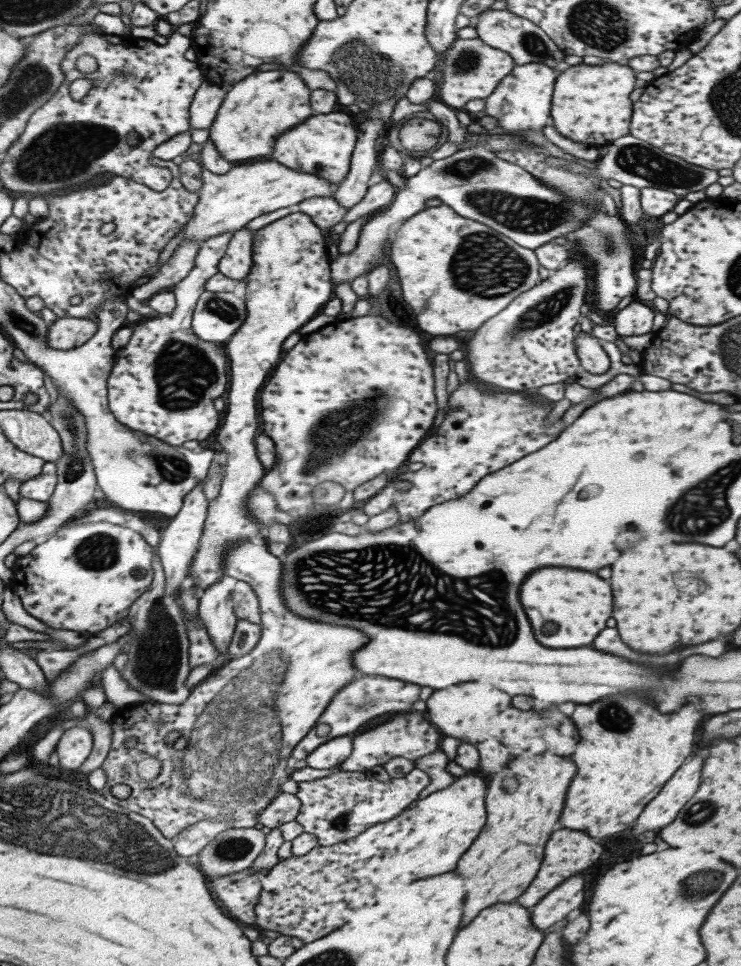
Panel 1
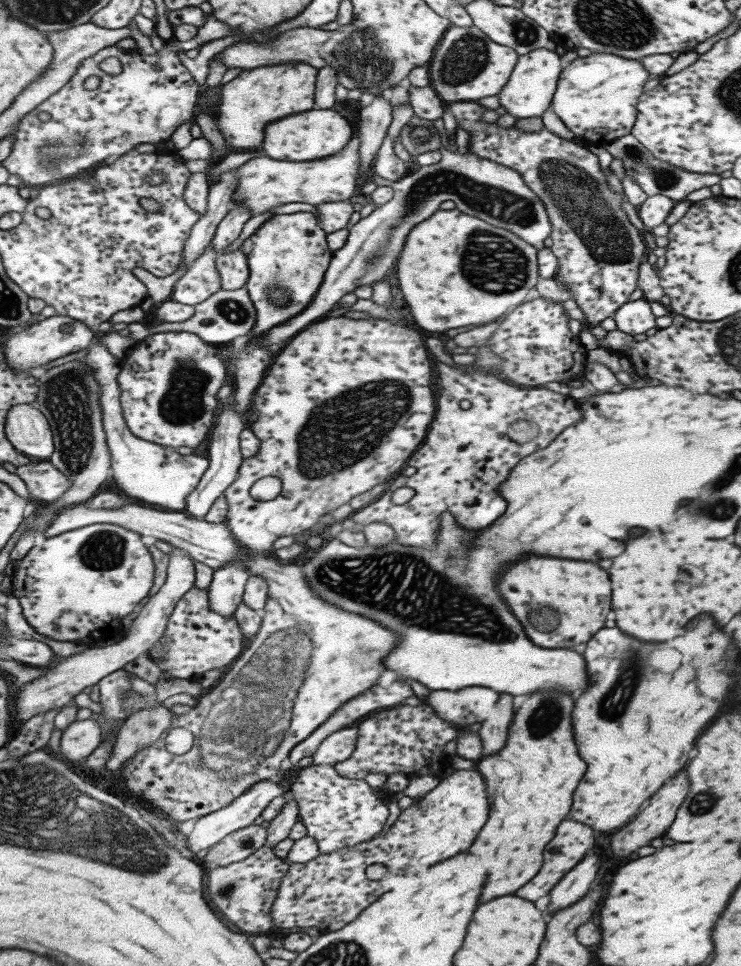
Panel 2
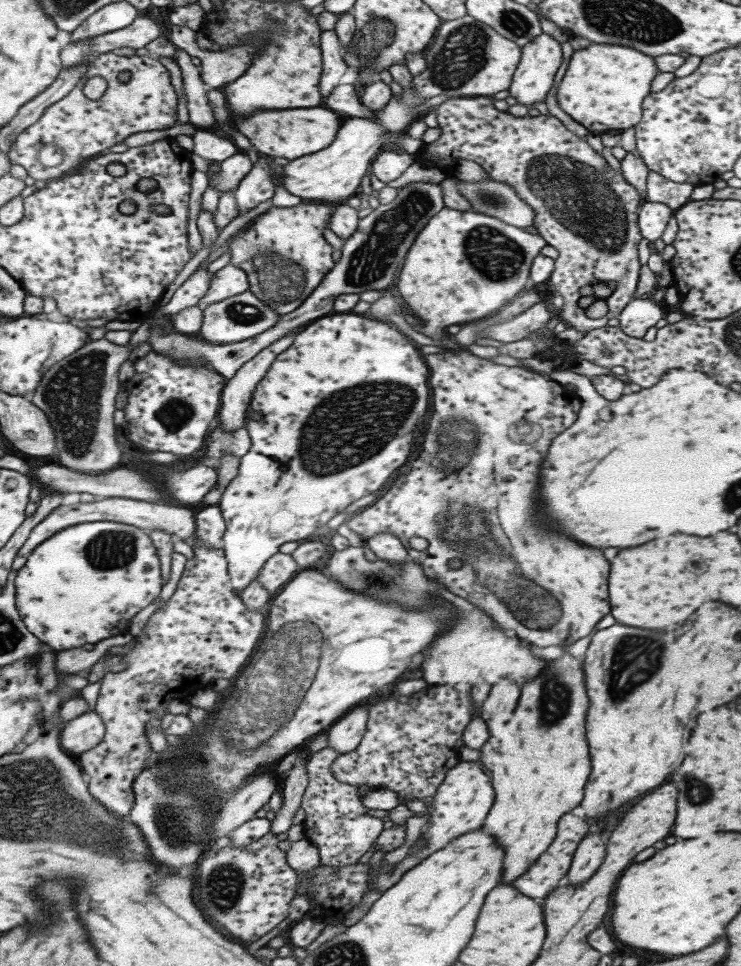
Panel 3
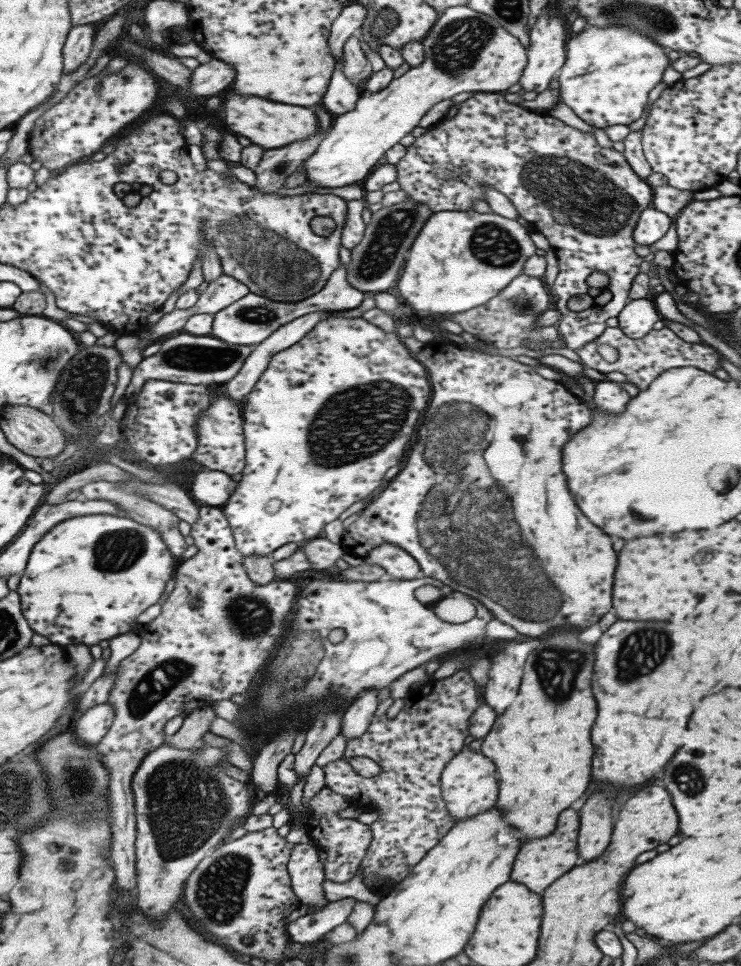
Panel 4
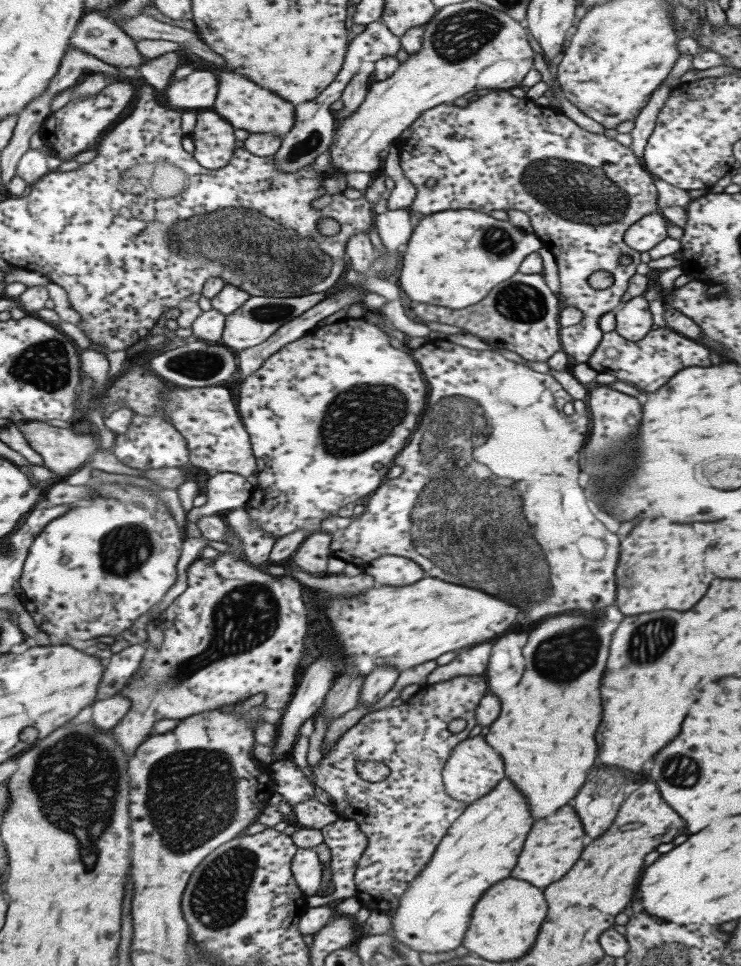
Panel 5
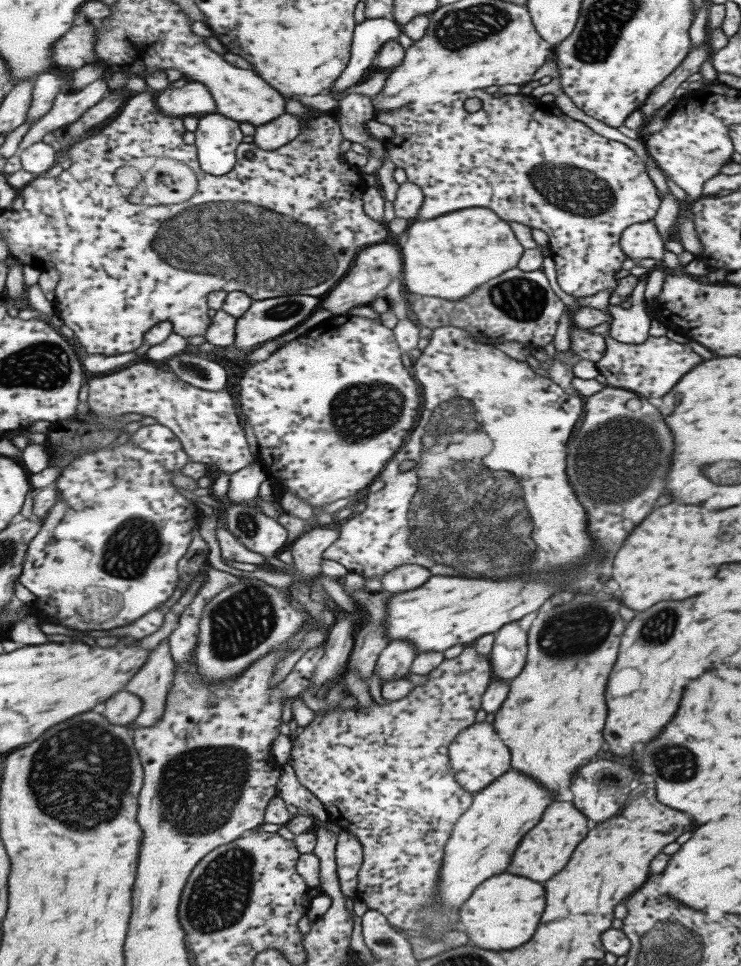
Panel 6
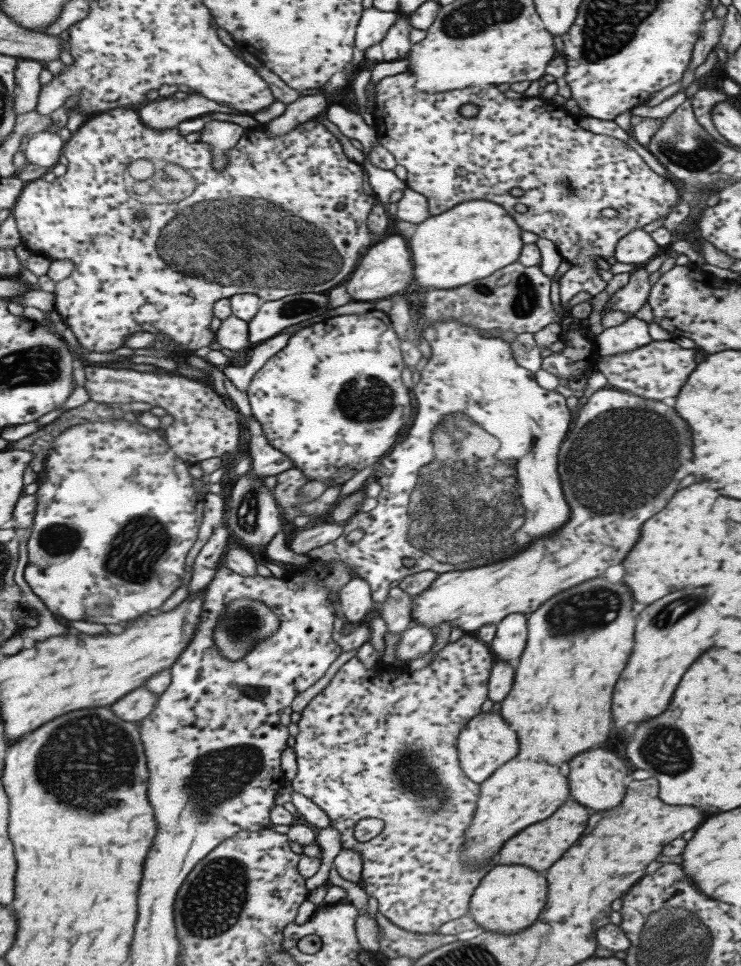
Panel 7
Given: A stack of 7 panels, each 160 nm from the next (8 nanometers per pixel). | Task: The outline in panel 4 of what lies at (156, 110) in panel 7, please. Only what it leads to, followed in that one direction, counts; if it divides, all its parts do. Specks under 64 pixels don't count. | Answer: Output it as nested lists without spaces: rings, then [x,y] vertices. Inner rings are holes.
[[[211,57],[207,63],[199,64],[191,71],[186,90],[193,96],[205,98],[222,93],[235,78],[231,68],[230,64]]]

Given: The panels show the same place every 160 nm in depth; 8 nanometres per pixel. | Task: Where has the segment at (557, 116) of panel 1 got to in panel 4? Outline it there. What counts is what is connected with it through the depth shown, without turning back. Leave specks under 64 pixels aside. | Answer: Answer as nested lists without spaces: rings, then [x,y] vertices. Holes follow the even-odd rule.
[[[585,26],[579,33],[569,34],[564,46],[565,60],[560,67],[558,93],[564,102],[583,122],[594,128],[607,128],[614,124],[631,124],[646,107],[649,90],[661,81],[661,74],[669,61],[665,48],[652,38],[630,26]]]

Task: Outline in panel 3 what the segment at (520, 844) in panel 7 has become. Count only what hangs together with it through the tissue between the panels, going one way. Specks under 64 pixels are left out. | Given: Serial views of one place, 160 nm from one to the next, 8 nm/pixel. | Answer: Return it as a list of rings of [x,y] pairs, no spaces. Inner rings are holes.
[[[563,814],[557,822],[557,836],[555,840],[547,846],[547,850],[543,854],[539,854],[539,858],[525,870],[525,874],[521,874],[519,878],[515,878],[511,882],[511,886],[515,886],[521,894],[529,896],[529,898],[544,898],[545,894],[549,890],[553,890],[559,882],[559,878],[565,876],[567,868],[569,868],[569,862],[571,862],[571,854],[573,850],[577,848],[577,842],[587,834],[587,824],[573,816],[573,814]]]

